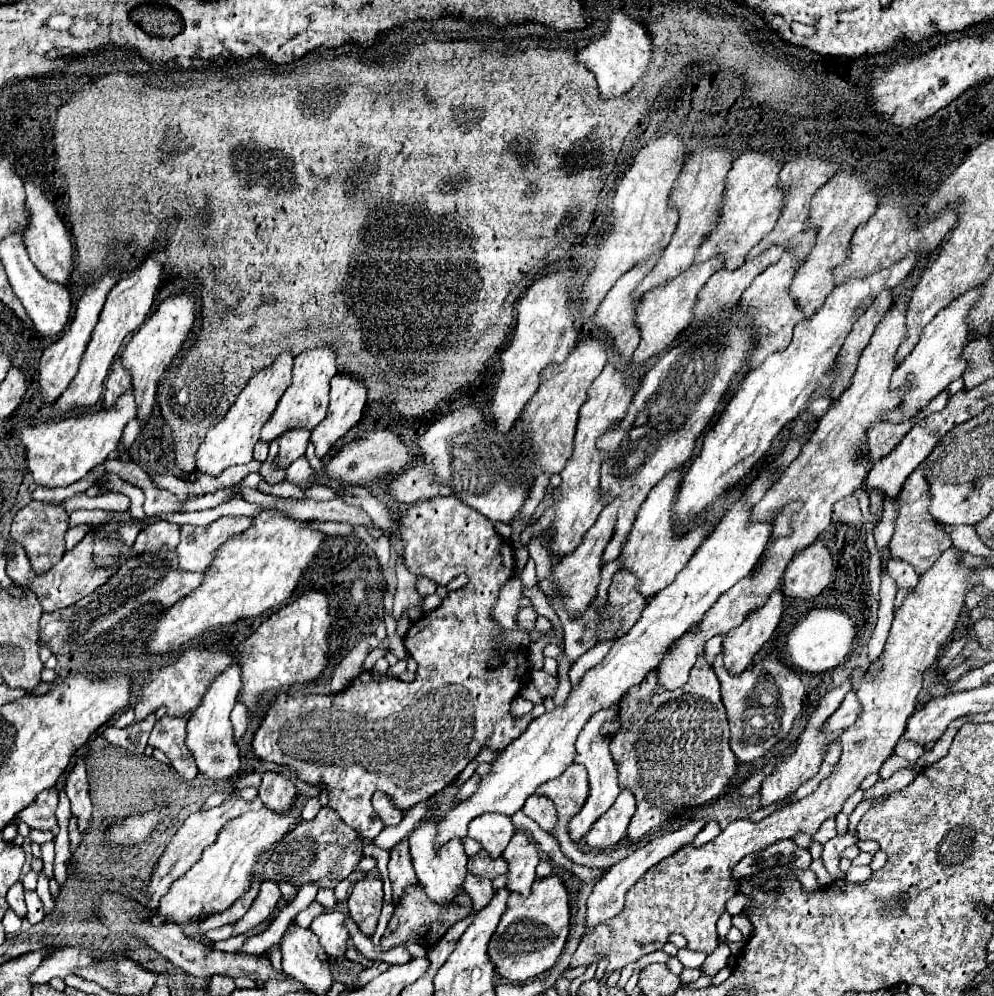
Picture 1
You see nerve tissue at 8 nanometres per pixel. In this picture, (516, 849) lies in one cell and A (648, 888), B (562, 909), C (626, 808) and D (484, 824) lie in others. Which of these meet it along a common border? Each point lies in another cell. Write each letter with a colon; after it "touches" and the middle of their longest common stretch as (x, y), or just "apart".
A: apart
B: touches (522, 894)
C: apart
D: touches (508, 843)

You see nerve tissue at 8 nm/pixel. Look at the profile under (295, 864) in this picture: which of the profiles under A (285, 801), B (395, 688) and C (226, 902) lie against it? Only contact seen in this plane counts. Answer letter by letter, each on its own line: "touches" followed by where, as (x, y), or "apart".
A: apart
B: touches (346, 823)
C: touches (280, 838)

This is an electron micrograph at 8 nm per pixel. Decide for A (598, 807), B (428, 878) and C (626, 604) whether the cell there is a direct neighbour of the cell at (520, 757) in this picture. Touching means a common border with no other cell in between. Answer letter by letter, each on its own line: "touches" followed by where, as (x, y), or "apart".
A: touches (584, 725)
B: touches (445, 843)
C: touches (635, 621)

